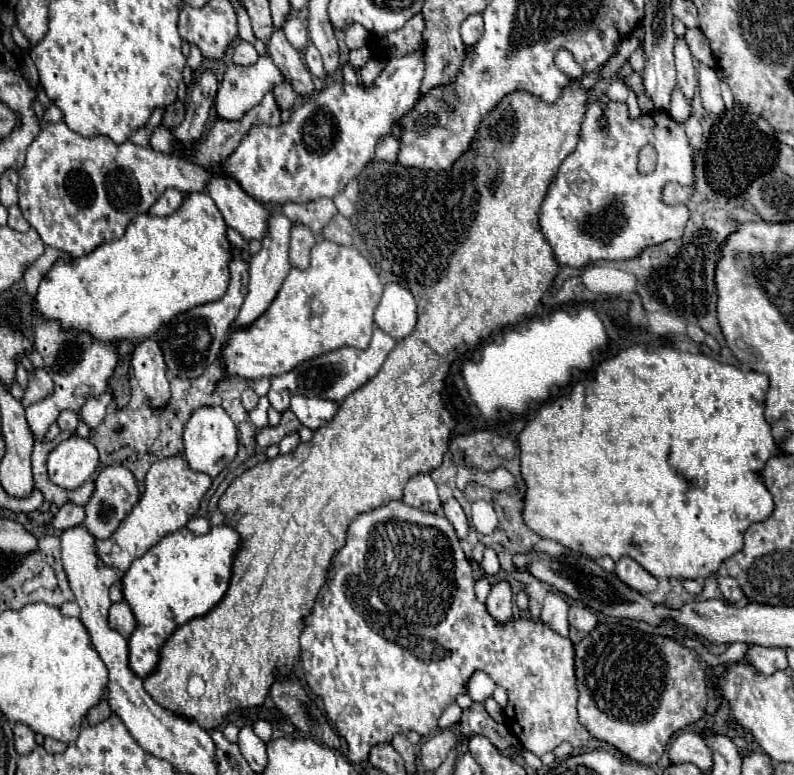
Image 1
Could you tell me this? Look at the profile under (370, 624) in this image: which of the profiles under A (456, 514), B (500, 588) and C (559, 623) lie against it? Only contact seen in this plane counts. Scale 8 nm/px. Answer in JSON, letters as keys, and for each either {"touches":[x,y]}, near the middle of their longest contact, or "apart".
{"A":{"touches":[451,524]},"B":{"touches":[495,619]},"C":{"touches":[553,629]}}

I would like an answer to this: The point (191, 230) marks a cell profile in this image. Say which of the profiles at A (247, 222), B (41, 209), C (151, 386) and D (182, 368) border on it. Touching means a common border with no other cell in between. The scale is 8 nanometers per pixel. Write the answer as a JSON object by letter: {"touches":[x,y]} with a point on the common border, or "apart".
{"A":{"touches":[217,208]},"B":{"touches":[112,240]},"C":{"touches":[144,339]},"D":{"touches":[202,303]}}

